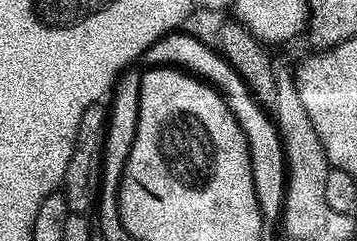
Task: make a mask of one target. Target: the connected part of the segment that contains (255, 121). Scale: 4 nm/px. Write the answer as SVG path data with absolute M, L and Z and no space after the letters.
M172 31L166 37L160 37L146 49L141 59L149 67L178 67L210 83L223 94L224 101L231 108L231 114L237 119L247 140L253 171L253 187L264 222L278 222L283 212L283 198L287 196L287 158L283 155L278 127L269 116L268 110L247 90L247 84L239 77L238 71L205 42L182 31Z

